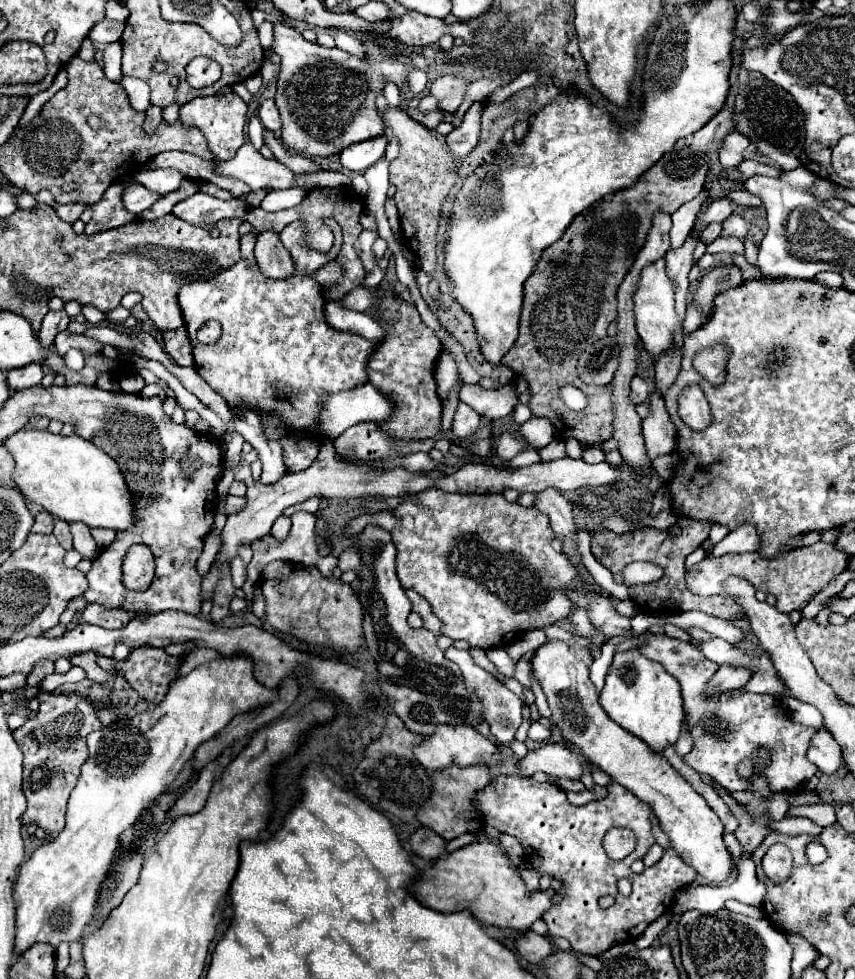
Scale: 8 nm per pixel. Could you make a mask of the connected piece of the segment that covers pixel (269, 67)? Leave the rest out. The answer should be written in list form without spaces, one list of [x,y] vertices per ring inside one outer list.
[[[271,49],[265,50],[265,59],[260,71],[263,77],[263,84],[268,84],[275,77],[278,70],[278,65],[271,63],[270,60],[266,58],[271,52]]]

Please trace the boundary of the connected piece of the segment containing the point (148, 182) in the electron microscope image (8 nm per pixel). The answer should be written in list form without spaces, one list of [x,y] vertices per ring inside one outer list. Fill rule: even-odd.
[[[141,169],[133,177],[139,179],[139,183],[143,183],[143,187],[147,187],[149,191],[153,191],[157,195],[167,195],[167,193],[175,191],[179,187],[179,183],[183,181],[183,175],[179,175],[179,171],[171,171],[171,169],[155,169],[155,171]]]

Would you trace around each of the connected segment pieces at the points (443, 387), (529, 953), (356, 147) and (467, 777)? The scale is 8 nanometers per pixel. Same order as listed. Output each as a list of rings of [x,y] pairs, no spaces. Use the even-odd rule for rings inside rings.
[[[441,353],[441,357],[437,359],[437,367],[435,367],[435,381],[437,381],[437,393],[439,397],[447,397],[447,393],[455,387],[457,381],[457,363],[453,359],[451,353]]]
[[[525,931],[517,935],[513,941],[517,953],[529,963],[541,963],[549,953],[553,953],[553,945],[549,943],[549,939],[533,931]]]
[[[377,135],[375,139],[367,139],[363,143],[353,143],[351,147],[343,149],[339,159],[345,169],[365,171],[385,155],[387,145],[389,145],[387,135]]]
[[[455,763],[447,765],[445,769],[439,769],[431,775],[433,791],[427,803],[417,811],[417,821],[429,829],[433,829],[437,835],[441,835],[445,841],[459,837],[461,833],[475,833],[483,827],[483,819],[479,813],[475,813],[473,795],[489,785],[491,771],[487,767],[459,767]]]

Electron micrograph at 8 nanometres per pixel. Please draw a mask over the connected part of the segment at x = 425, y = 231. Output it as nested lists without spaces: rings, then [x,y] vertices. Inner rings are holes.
[[[387,107],[381,113],[385,127],[389,127],[399,141],[399,155],[389,163],[389,179],[397,187],[395,201],[399,207],[401,235],[405,245],[419,257],[419,267],[427,273],[435,271],[437,261],[437,223],[441,219],[441,205],[455,185],[455,159],[449,153],[443,139],[439,139],[433,131],[425,129],[421,123],[411,119],[403,109]]]

